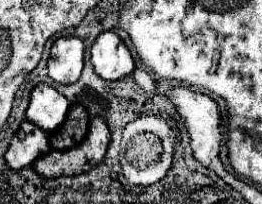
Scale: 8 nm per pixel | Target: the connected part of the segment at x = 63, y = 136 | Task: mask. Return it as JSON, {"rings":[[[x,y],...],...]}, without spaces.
{"rings":[[[73,105],[67,113],[67,119],[63,121],[61,127],[57,127],[53,133],[49,133],[51,149],[71,149],[77,147],[89,129],[89,115],[85,107]]]}

